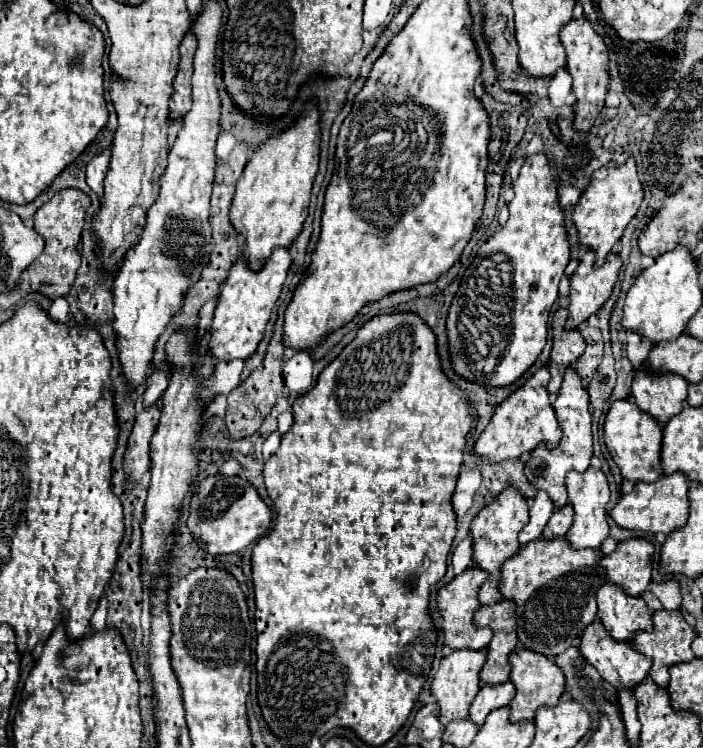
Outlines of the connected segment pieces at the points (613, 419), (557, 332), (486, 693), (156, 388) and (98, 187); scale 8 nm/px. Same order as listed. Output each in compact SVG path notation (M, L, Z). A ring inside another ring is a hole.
M632 399L612 401L604 421L604 443L618 463L622 477L630 481L656 481L662 475L660 449L662 449L662 425L650 415L638 409Z
M554 321L554 347L550 353L550 373L552 379L548 383L548 391L550 393L558 393L560 385L562 385L562 377L568 365L572 365L586 347L586 341L582 337L582 333L578 329L564 329L562 321Z
M506 681L500 685L488 685L488 683L482 685L482 689L478 691L478 695L470 707L470 719L474 723L482 725L490 711L494 711L502 705L508 705L514 695L516 695L516 687L512 685L512 681Z
M164 371L154 373L148 379L148 387L144 391L144 409L148 409L148 405L156 405L156 401L162 397L166 387L168 387L168 373L164 373Z
M110 151L96 155L86 167L86 181L88 181L90 189L100 197L104 195L104 179L106 179L108 167L110 167Z

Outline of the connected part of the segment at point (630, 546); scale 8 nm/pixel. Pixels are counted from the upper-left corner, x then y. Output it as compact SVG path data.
M644 537L620 541L618 547L602 559L612 583L624 587L630 595L640 595L652 581L654 545Z

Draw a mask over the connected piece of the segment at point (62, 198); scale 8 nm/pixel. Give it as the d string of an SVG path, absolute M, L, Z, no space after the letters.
M62 189L62 191L56 191L54 197L36 211L34 229L44 237L46 247L40 253L40 257L20 275L20 281L16 285L20 295L26 295L30 291L40 291L56 299L70 291L76 279L76 273L80 269L80 253L76 245L82 239L88 207L90 207L90 197L86 193L82 193L80 189Z

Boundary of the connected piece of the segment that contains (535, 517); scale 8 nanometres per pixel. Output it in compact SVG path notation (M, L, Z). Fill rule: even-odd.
M538 491L538 495L534 497L534 505L530 507L530 521L528 525L520 531L520 545L526 545L534 539L538 539L542 535L544 525L548 523L548 519L554 513L554 503L548 497L548 493Z

